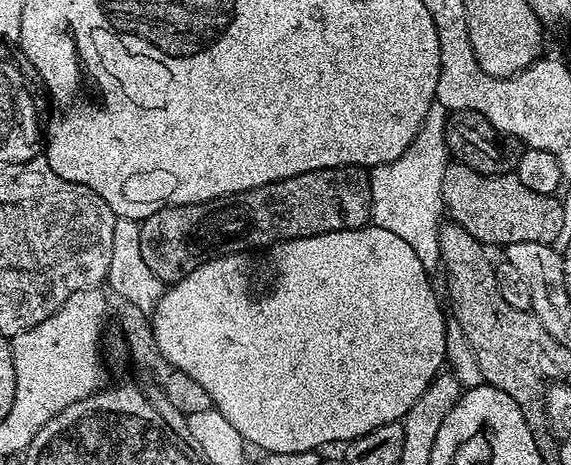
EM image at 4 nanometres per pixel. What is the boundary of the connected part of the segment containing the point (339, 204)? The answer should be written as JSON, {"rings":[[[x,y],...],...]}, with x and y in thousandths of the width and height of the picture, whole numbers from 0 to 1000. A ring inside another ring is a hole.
{"rings":[[[620,357],[564,361],[357,439],[319,439],[275,452],[243,484],[247,546],[273,598],[298,615],[382,551],[466,538],[476,525],[529,508],[618,495],[637,488],[650,471],[644,372]]]}

